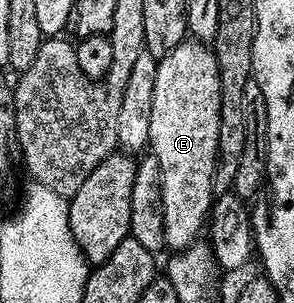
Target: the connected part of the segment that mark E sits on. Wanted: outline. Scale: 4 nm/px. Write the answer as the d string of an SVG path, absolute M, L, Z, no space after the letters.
M197 40L182 42L168 56L158 59L156 92L152 92L152 128L149 153L160 160L164 240L171 251L183 250L203 233L214 193L214 165L218 159L216 136L220 136L220 76L213 49Z

